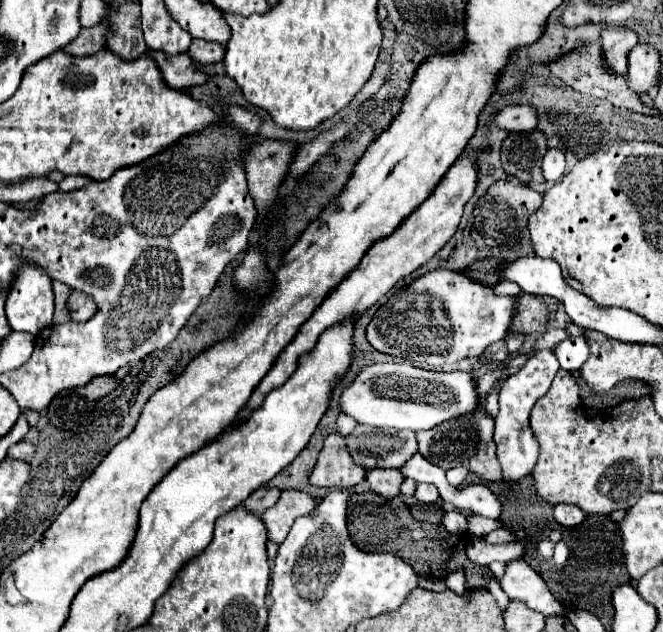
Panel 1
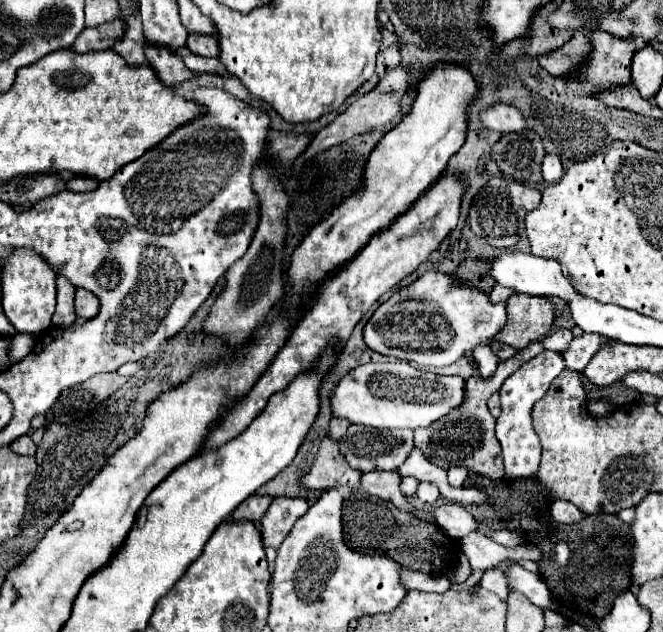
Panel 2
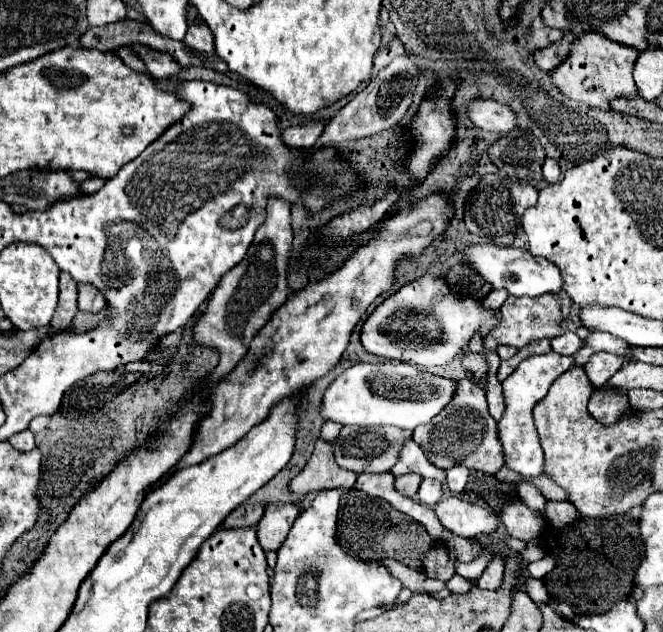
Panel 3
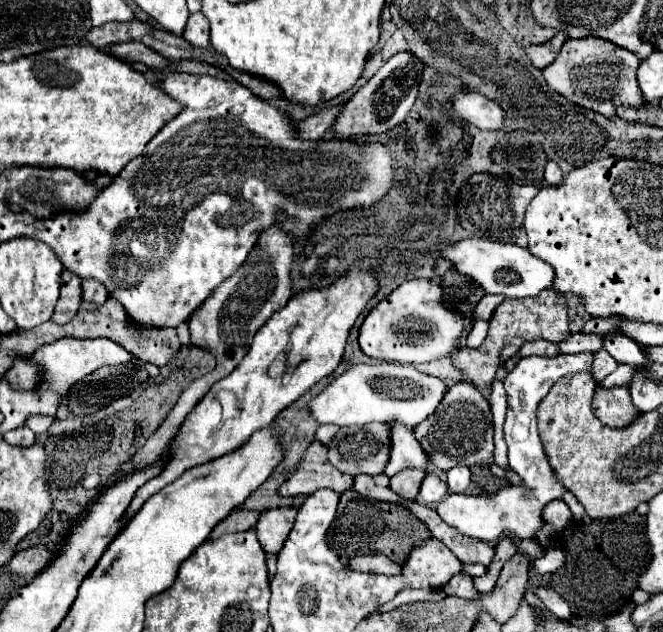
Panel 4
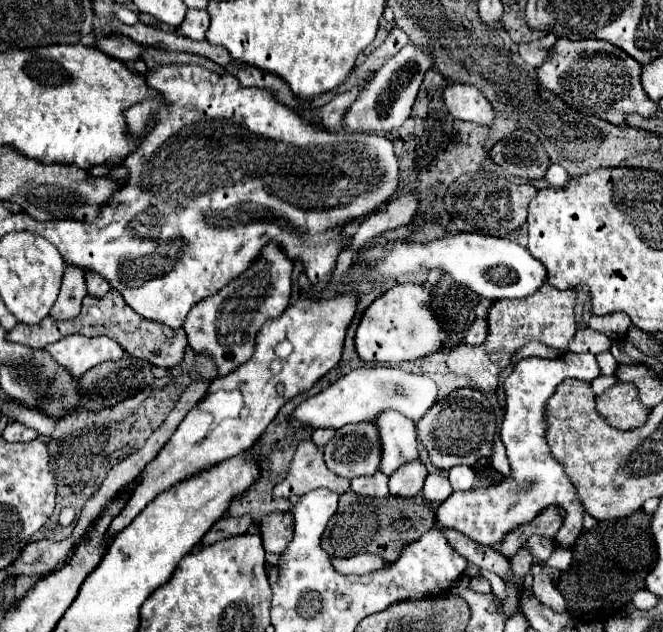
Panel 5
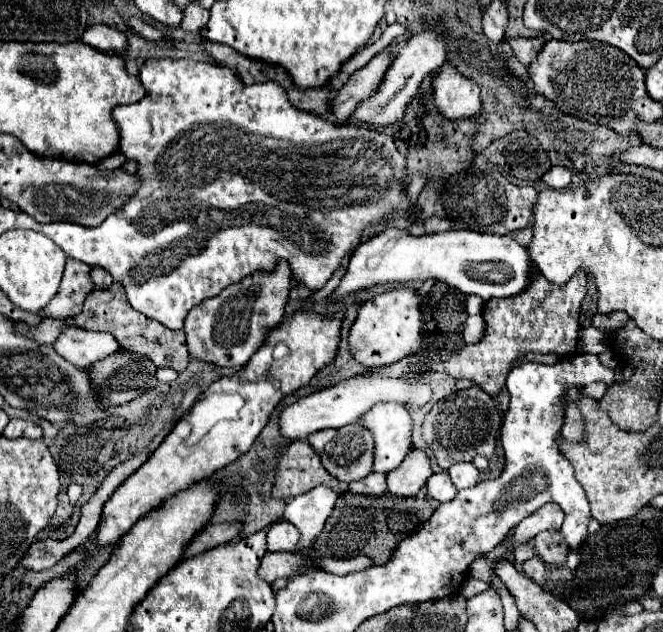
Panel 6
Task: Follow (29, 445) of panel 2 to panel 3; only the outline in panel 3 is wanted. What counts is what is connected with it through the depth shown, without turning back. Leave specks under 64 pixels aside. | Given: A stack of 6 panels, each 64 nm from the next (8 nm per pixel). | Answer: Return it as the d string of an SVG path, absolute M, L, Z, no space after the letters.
M24 430L24 432L16 434L16 436L10 436L8 442L10 442L16 450L20 450L20 452L28 452L28 450L36 448L36 444L34 444L34 434L32 434L30 430Z

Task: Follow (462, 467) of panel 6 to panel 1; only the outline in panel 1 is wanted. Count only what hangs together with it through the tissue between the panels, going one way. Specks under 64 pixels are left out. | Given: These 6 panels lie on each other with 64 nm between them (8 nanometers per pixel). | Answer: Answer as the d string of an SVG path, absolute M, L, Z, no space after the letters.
M458 466L458 468L450 468L450 470L446 472L446 478L448 478L448 482L450 482L452 486L460 486L462 480L466 478L466 474L468 474L468 470L464 470L462 466Z

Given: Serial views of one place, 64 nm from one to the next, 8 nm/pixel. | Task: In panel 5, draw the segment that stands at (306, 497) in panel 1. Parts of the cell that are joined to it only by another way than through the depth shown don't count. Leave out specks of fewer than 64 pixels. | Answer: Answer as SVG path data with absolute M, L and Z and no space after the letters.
M288 512L266 516L260 524L260 534L268 554L282 554L294 538L294 520Z

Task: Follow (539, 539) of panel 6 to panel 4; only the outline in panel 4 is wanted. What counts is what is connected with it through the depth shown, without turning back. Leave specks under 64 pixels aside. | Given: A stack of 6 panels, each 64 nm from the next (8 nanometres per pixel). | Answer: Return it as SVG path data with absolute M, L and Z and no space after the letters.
M528 538L528 540L520 540L518 544L518 552L526 552L532 560L534 558L542 558L546 554L546 550L542 548L542 544L536 538Z

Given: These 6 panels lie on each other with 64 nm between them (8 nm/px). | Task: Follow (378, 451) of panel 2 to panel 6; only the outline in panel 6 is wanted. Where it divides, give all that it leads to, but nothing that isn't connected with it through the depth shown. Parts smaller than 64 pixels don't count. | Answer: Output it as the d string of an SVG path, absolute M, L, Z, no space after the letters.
M360 424L340 428L336 438L320 454L324 468L342 482L364 480L372 472L374 440Z

